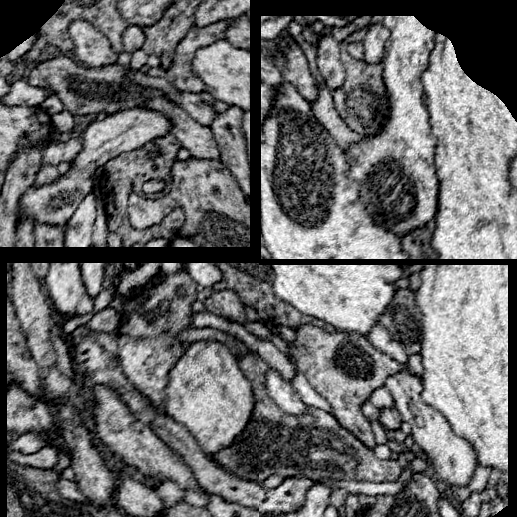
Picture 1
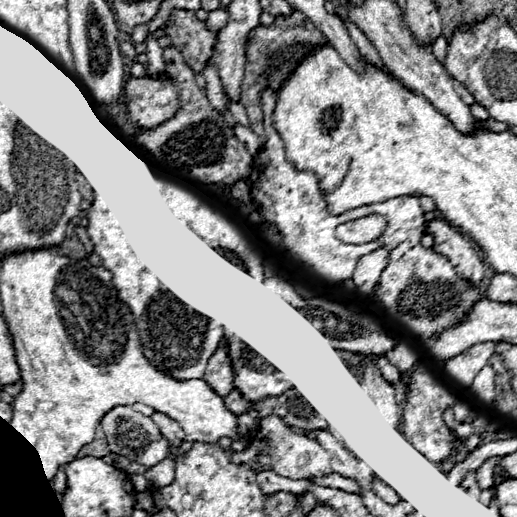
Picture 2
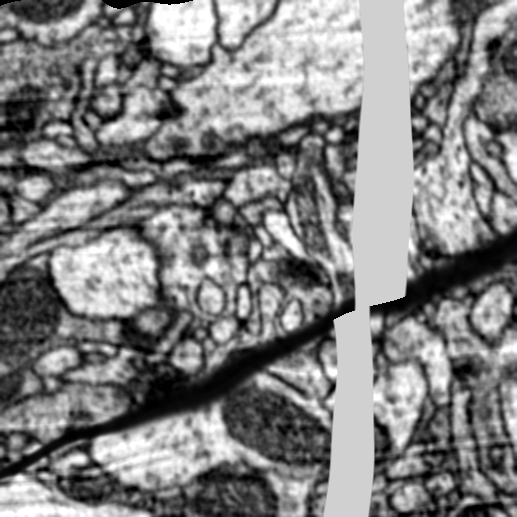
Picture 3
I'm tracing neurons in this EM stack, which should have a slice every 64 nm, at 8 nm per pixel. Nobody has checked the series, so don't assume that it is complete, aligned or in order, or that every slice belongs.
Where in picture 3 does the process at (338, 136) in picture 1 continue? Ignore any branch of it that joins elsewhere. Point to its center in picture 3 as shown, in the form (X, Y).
(379, 482)

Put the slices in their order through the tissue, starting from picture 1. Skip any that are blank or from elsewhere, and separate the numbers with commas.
1, 3, 2

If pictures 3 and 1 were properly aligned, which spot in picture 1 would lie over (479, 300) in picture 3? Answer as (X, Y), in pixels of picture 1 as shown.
(133, 20)

